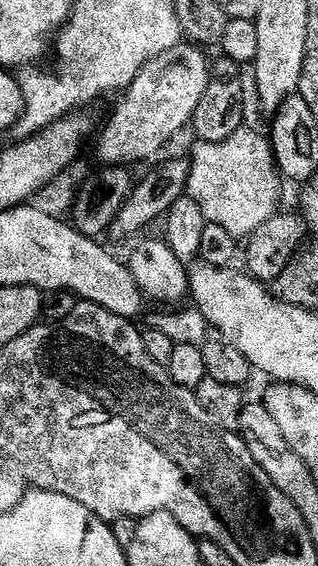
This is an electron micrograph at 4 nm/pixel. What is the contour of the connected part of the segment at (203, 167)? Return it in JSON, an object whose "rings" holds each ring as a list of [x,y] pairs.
{"rings":[[[242,126],[239,131],[232,133],[228,141],[223,143],[198,143],[194,156],[189,156],[188,164],[190,176],[186,181],[189,198],[194,199],[196,205],[204,213],[207,223],[215,223],[226,229],[237,241],[245,240],[264,221],[271,219],[279,210],[278,207],[278,179],[271,142],[262,137],[258,131],[249,131],[249,126]]]}

